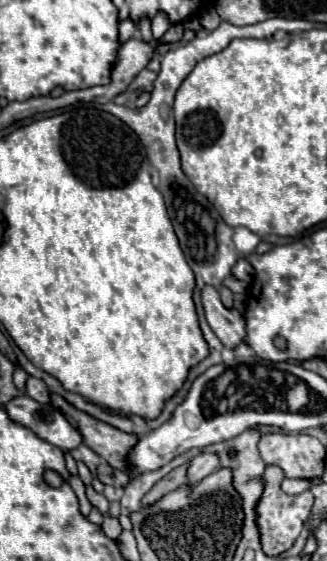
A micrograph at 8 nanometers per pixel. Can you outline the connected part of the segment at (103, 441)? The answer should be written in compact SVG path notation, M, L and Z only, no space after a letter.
M51 394L51 404L69 420L71 426L75 426L81 432L81 436L85 438L85 444L93 452L103 456L113 468L127 470L127 454L137 442L135 434L121 432L101 420L91 418L89 414L77 410L57 394Z

